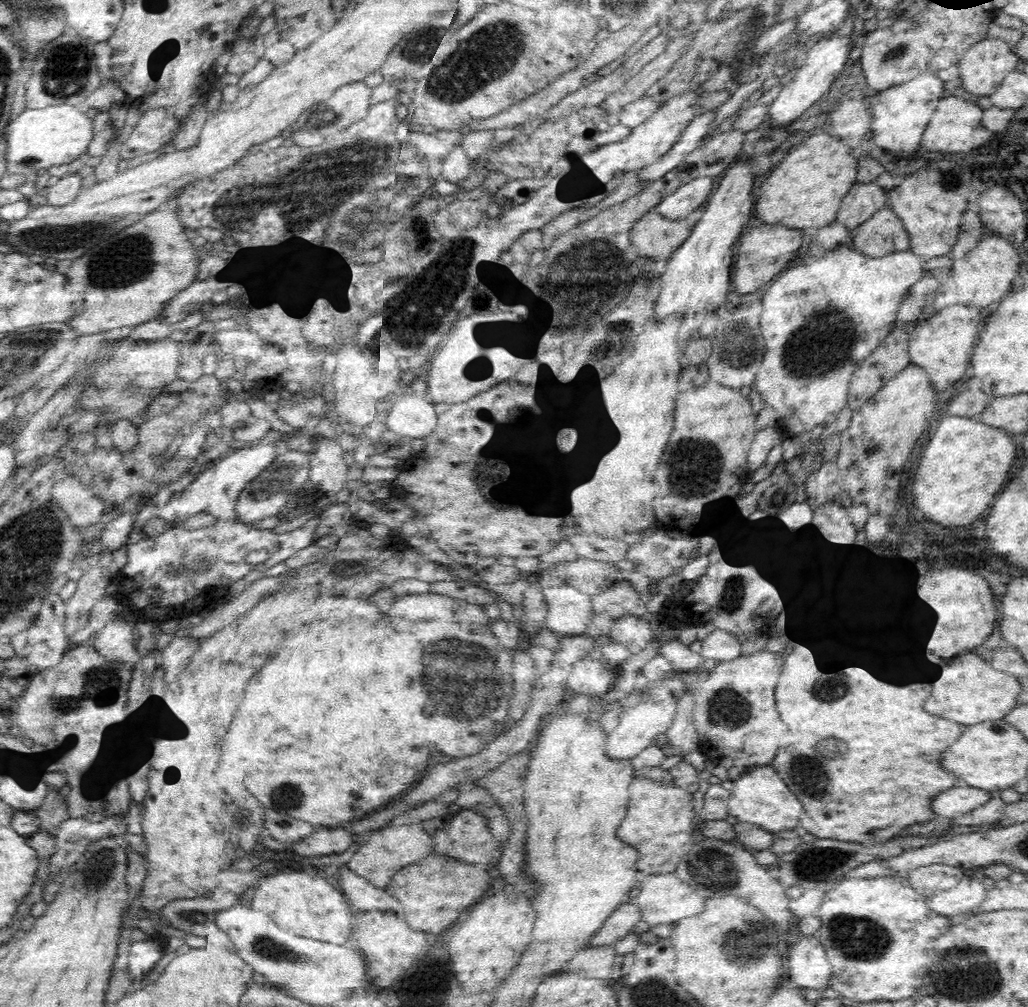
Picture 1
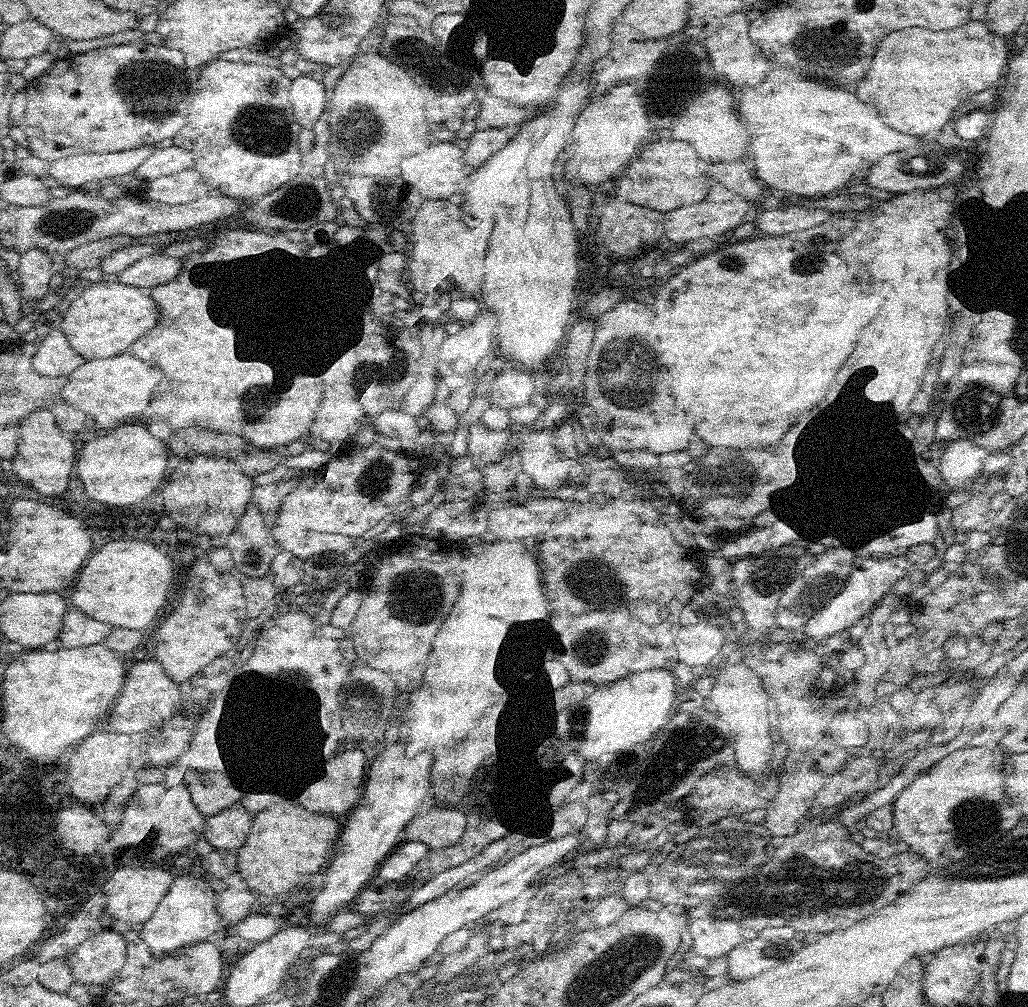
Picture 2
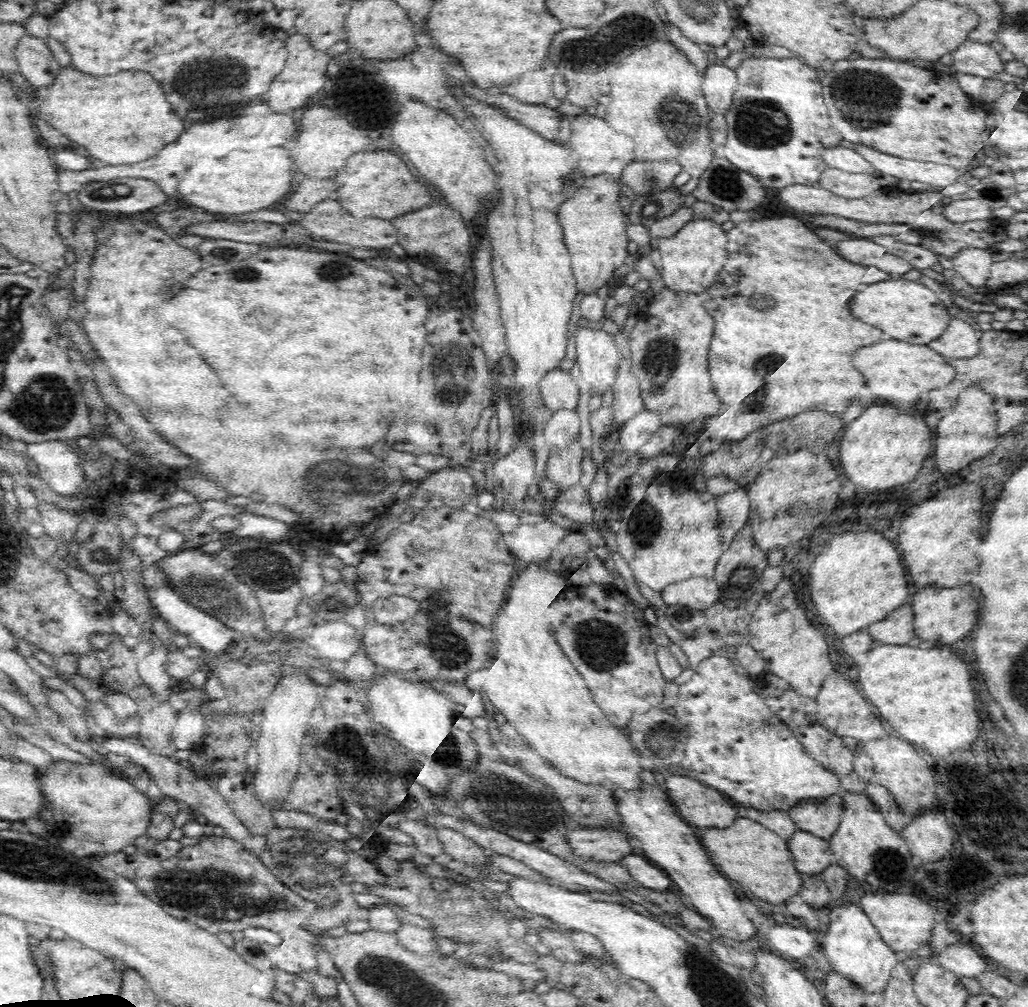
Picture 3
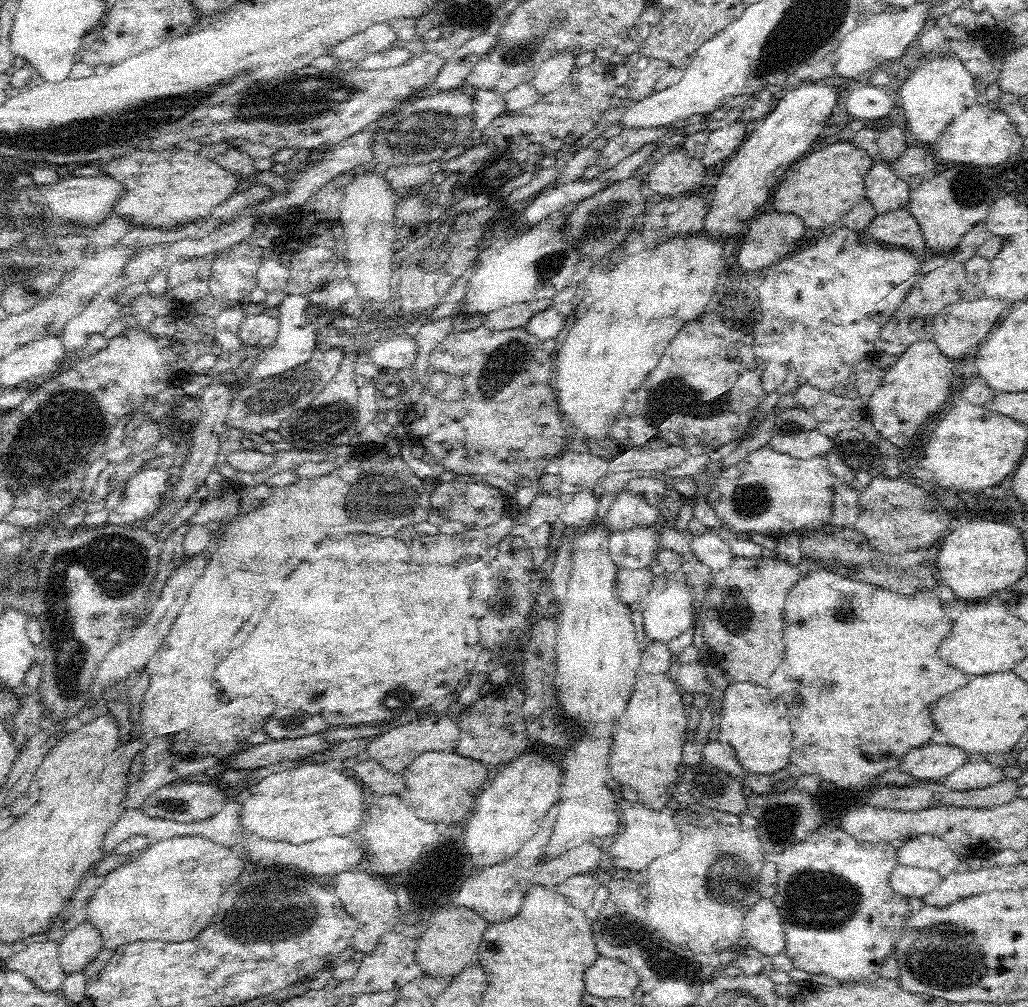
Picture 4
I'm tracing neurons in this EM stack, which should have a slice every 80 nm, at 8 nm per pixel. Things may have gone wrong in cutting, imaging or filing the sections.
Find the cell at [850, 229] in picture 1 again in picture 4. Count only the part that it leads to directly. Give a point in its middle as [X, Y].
[884, 192]

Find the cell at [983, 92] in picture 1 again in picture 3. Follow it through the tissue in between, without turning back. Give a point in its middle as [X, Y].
[936, 988]

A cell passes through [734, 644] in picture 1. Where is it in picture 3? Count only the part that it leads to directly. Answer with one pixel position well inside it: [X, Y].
[637, 431]

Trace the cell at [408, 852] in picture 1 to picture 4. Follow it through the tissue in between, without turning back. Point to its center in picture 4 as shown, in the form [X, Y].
[396, 749]

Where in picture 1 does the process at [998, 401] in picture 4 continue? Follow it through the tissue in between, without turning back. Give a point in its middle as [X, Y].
[1015, 413]

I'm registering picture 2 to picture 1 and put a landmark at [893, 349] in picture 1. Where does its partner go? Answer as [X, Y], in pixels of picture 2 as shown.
[195, 693]

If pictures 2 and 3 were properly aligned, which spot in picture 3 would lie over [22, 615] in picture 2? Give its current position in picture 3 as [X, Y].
[957, 608]

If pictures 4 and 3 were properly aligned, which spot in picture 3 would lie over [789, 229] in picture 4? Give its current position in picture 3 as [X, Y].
[715, 812]

